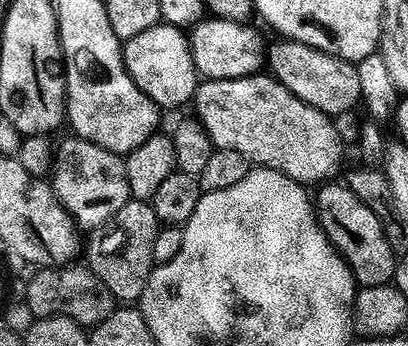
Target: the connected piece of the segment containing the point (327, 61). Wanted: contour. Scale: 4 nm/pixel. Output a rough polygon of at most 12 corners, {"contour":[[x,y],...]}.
{"contour":[[300,41],[266,46],[270,76],[332,119],[360,104],[356,62]]}

